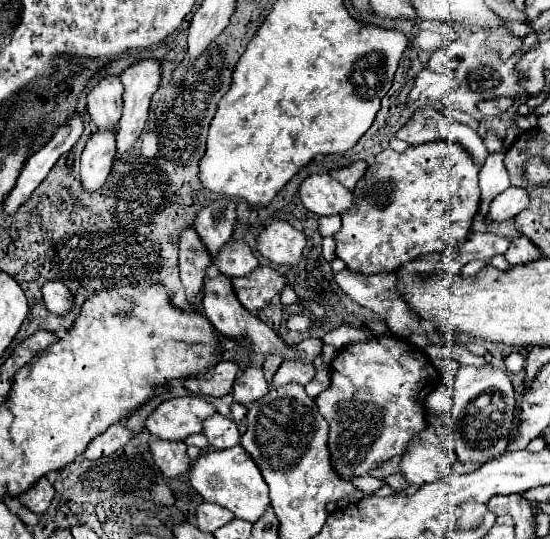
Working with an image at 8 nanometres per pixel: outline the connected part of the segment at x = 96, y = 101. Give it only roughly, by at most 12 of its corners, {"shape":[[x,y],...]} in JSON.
{"shape":[[105,76],[87,94],[97,128],[115,128],[121,118],[123,84]]}

